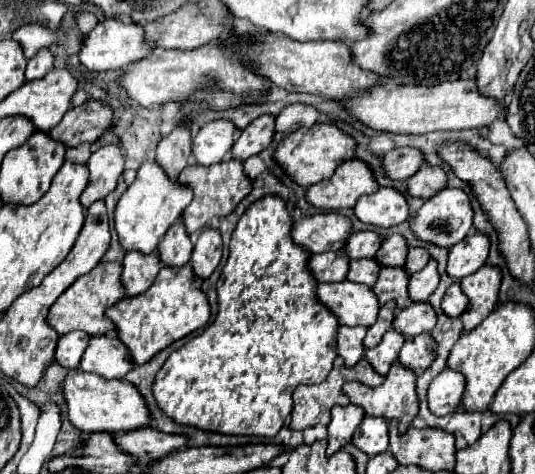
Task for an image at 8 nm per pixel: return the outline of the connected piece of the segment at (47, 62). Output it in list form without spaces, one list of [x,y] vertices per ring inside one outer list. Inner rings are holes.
[[[40,50],[40,52],[28,62],[28,68],[26,68],[26,82],[44,78],[46,72],[52,68],[52,62],[54,62],[54,56],[50,54],[50,50]]]

